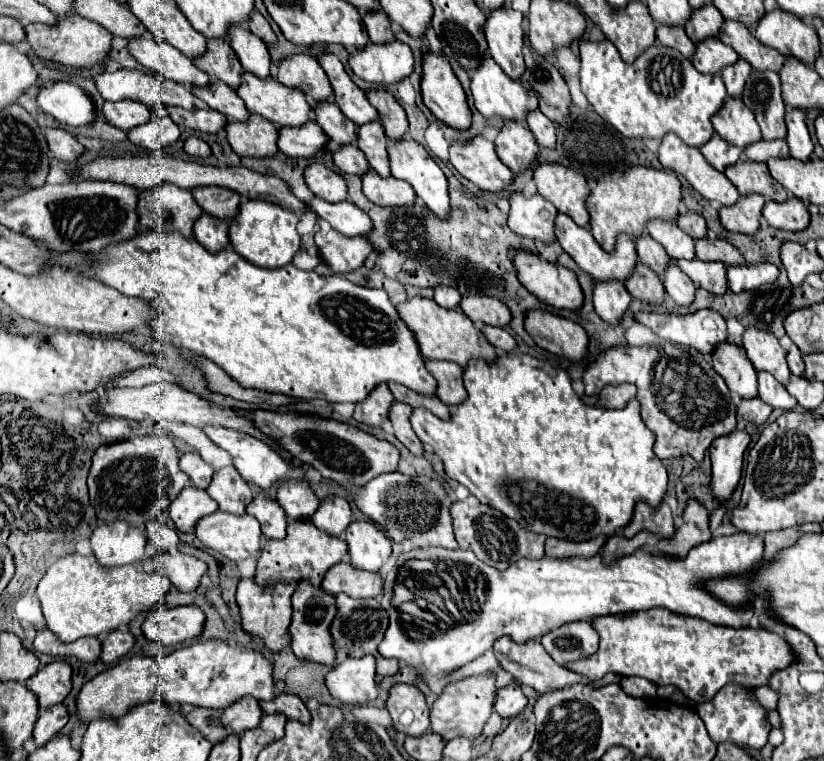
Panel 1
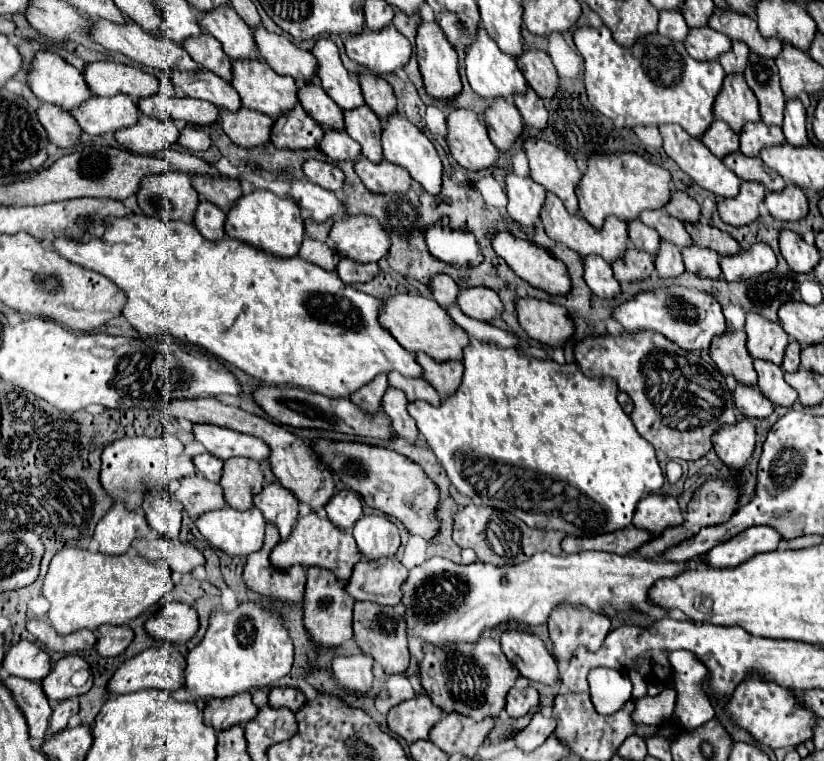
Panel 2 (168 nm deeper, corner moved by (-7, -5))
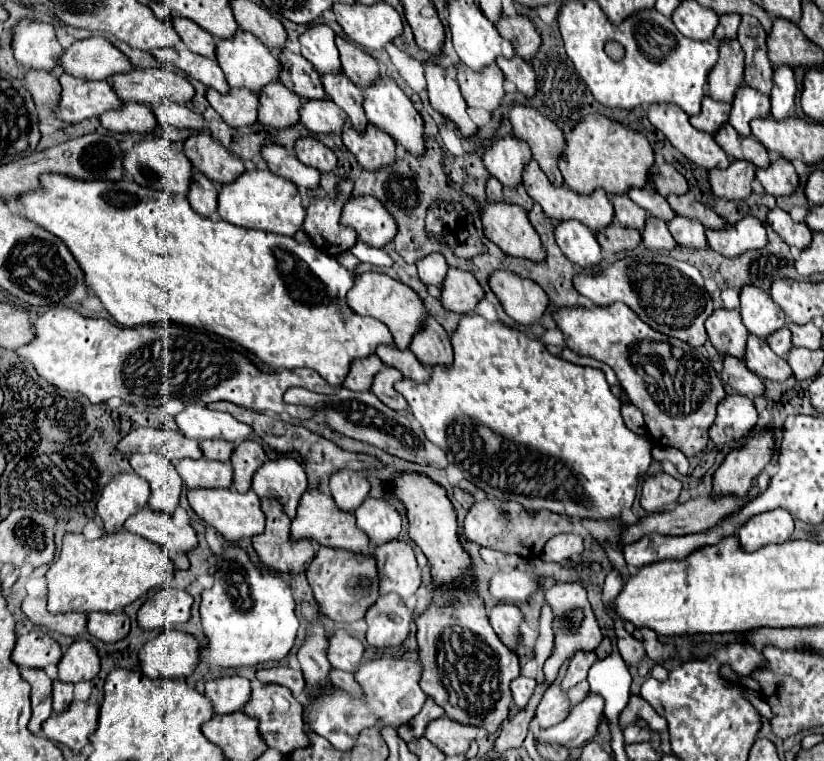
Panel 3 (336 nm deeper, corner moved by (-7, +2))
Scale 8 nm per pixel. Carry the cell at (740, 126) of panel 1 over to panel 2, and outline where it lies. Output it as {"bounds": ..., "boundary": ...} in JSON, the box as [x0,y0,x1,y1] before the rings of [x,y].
{"bounds":[713,72,759,132],"boundary":[[[741,72],[725,76],[723,90],[715,100],[713,116],[731,124],[735,132],[739,132],[739,128],[743,128],[743,124],[747,124],[749,120],[759,120],[759,106],[755,94],[747,86]]]}

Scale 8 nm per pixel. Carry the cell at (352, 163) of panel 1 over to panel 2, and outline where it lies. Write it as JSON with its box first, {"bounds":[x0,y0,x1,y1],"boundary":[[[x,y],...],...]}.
{"bounds":[319,130,361,160],"boundary":[[[325,130],[319,148],[333,160],[357,160],[361,156],[359,144],[345,130]]]}

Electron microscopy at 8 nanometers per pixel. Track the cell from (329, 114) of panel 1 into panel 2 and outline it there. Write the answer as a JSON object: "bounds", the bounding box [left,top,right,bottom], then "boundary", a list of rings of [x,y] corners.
{"bounds":[299,80,343,128],"boundary":[[[315,80],[299,88],[299,104],[305,108],[315,122],[325,128],[343,128],[343,110],[323,92],[321,84]]]}

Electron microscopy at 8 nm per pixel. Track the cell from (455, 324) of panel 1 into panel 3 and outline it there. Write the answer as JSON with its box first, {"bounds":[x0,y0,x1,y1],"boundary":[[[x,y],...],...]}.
{"bounds":[347,271,431,349],"boundary":[[[375,271],[363,273],[355,279],[353,289],[347,293],[347,303],[355,313],[369,315],[369,317],[375,317],[381,323],[385,323],[389,327],[389,331],[393,333],[395,345],[399,349],[407,349],[411,339],[415,337],[415,333],[419,333],[423,329],[425,319],[431,317],[423,299],[411,287],[407,287],[405,283],[401,283],[389,275],[375,273]]]}

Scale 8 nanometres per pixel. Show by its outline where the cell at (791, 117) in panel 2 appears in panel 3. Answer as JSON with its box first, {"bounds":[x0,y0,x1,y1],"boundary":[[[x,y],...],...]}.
{"bounds":[771,67,797,121],"boundary":[[[779,67],[775,69],[775,79],[773,79],[773,91],[771,91],[771,115],[777,121],[789,119],[795,109],[795,93],[797,93],[797,83],[791,67]]]}

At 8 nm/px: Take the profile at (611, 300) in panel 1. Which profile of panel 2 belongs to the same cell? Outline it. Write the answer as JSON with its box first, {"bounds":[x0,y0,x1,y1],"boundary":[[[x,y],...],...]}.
{"bounds":[583,256,621,298],"boundary":[[[585,256],[583,258],[583,278],[593,294],[601,298],[611,298],[621,292],[619,282],[613,276],[611,266],[601,256]]]}

